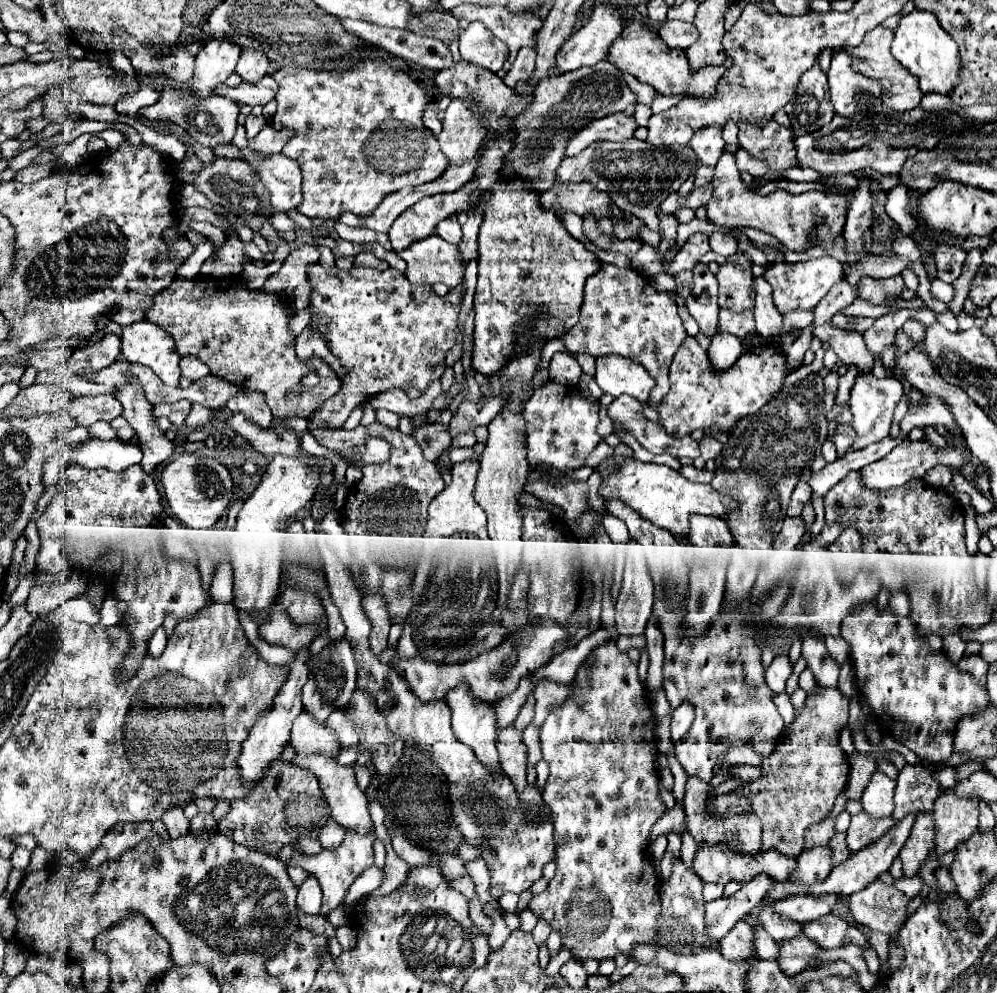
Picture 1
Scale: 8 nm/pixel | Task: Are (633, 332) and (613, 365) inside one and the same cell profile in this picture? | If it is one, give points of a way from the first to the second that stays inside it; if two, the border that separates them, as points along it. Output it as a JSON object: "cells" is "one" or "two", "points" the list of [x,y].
{"cells":"two","points":[[596,359],[599,356],[617,355],[630,358],[633,362],[641,364],[654,378],[655,383],[648,403]]}

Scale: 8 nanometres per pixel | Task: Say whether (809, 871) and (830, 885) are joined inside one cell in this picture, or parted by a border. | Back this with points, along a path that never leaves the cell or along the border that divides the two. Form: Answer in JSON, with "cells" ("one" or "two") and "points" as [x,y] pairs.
{"cells":"two","points":[[788,881],[810,886],[826,879],[831,873],[832,867]]}

